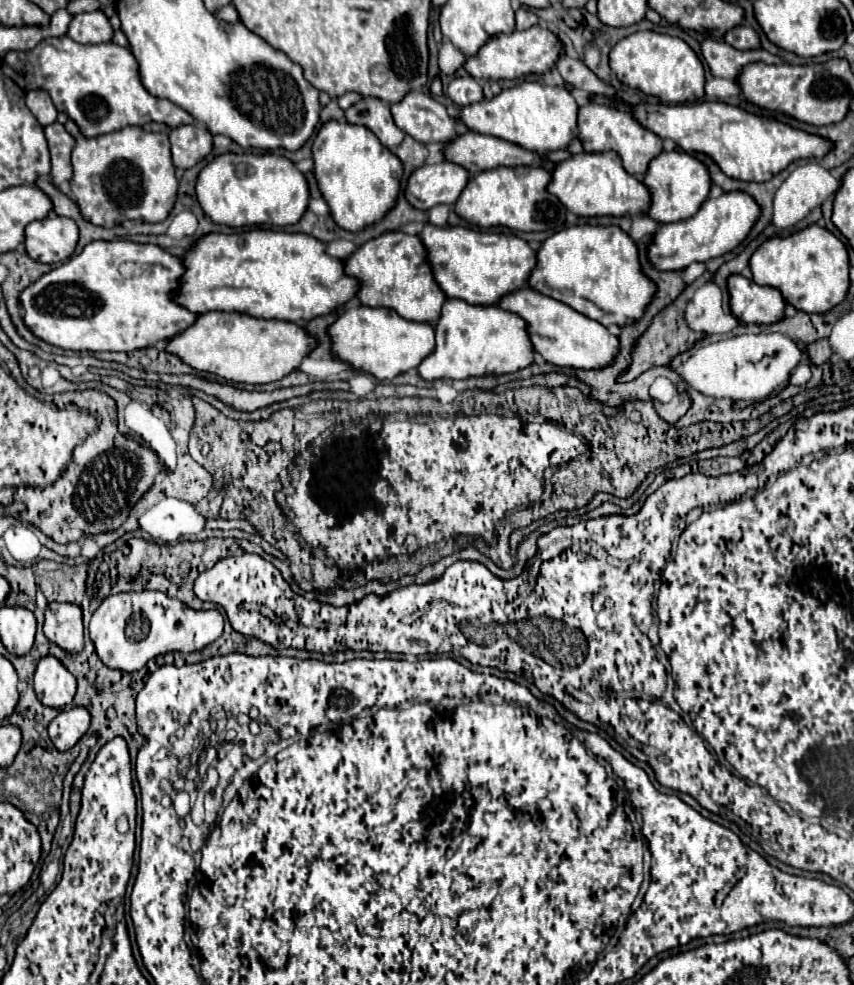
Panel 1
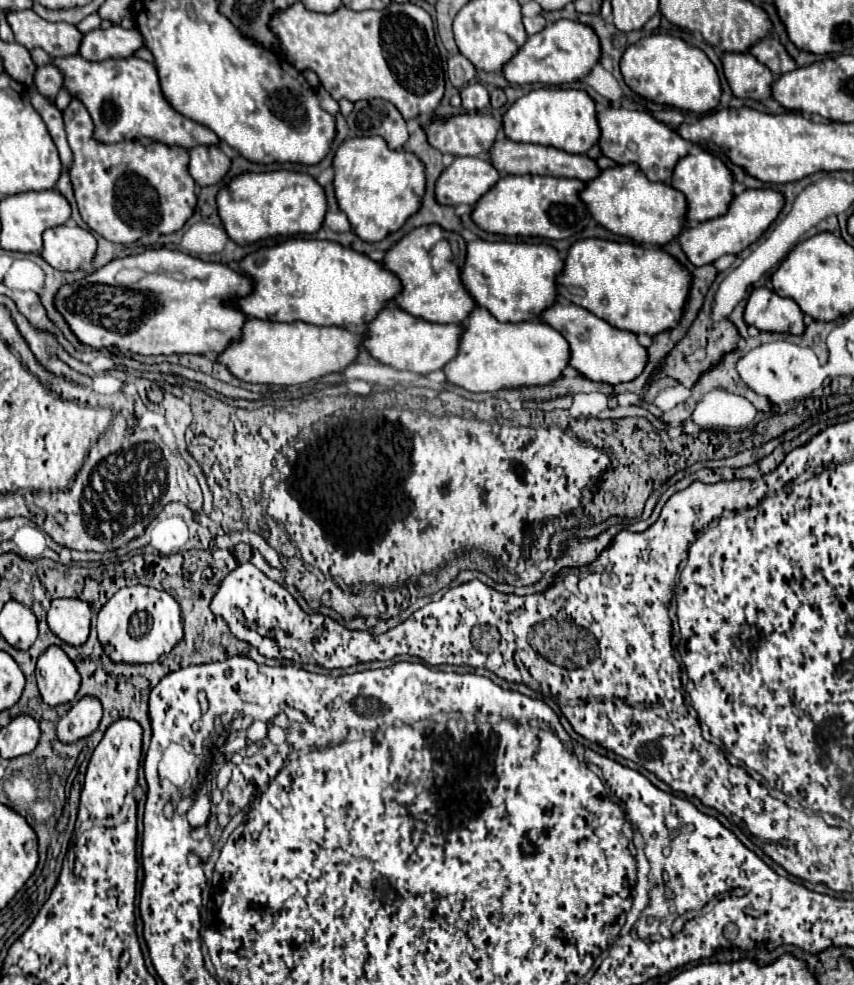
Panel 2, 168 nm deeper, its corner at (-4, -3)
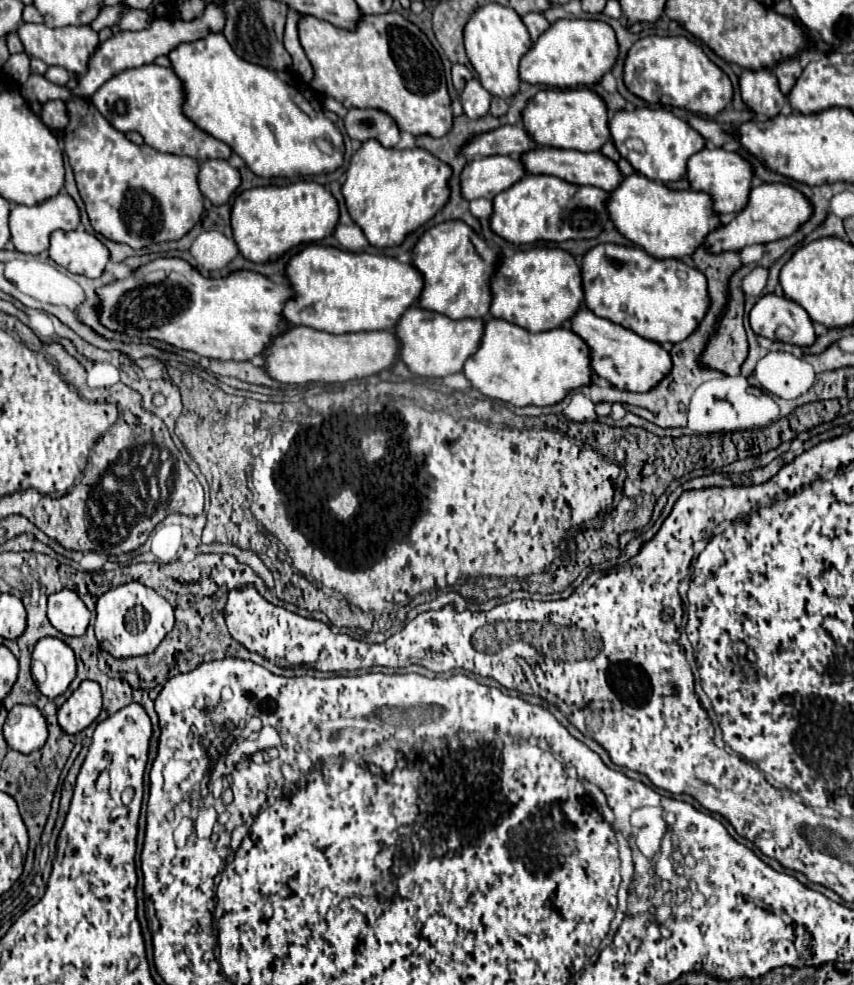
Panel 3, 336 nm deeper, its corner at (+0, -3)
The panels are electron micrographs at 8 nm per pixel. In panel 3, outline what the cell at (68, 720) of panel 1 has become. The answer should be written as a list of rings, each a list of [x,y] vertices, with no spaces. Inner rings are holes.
[[[83,681],[77,691],[59,707],[59,727],[67,735],[77,735],[89,727],[101,713],[101,691],[93,681]]]

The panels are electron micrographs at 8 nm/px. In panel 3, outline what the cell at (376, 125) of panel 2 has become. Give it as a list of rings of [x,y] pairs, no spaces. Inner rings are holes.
[[[349,109],[345,129],[347,135],[357,141],[377,139],[383,147],[395,147],[399,143],[399,127],[395,119],[379,109]]]

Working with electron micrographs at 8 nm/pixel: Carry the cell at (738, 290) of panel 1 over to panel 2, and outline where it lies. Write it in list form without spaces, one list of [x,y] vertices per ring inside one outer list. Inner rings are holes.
[[[759,287],[751,293],[745,307],[745,323],[757,327],[759,331],[791,333],[803,335],[803,311],[793,299],[779,297],[767,287]]]

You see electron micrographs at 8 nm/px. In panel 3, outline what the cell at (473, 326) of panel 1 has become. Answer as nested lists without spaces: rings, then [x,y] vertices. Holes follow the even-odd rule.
[[[487,319],[479,349],[465,361],[463,375],[485,397],[517,407],[555,405],[571,389],[589,383],[589,347],[565,327],[531,333],[503,319]]]

